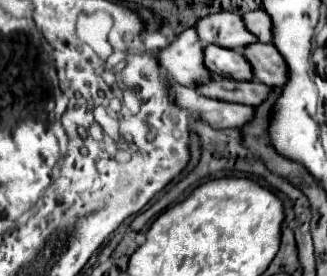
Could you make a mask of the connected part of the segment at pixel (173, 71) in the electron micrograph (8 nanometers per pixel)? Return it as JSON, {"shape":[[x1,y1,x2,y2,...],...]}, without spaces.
{"shape":[[194,29,182,31,170,45,158,51,158,65,176,83,186,87,196,87,198,83,210,79,210,71,202,61,202,43,198,41]]}

